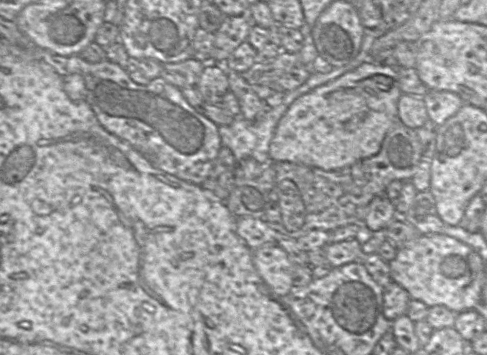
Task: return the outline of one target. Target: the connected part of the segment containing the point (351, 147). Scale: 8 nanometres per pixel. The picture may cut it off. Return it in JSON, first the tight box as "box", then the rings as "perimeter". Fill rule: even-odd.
{"box":[270,61,401,171],"perimeter":[[[372,61],[362,63],[354,70],[311,90],[291,103],[280,118],[270,142],[270,162],[287,161],[333,171],[376,155],[381,149],[386,134],[397,121],[400,121],[398,101],[401,95],[396,67],[376,65]],[[359,113],[365,114],[360,127],[354,131],[346,130],[346,123]]]}

